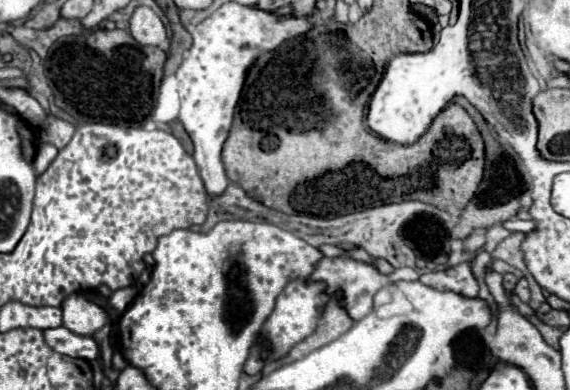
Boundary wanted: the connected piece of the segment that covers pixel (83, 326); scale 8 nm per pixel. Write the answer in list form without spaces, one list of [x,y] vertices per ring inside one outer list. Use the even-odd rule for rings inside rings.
[[[71,294],[63,306],[63,326],[75,334],[95,334],[107,322],[107,312],[83,294]]]

